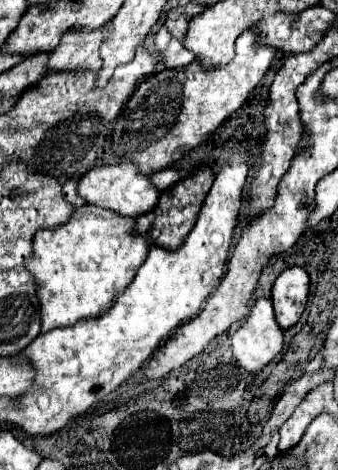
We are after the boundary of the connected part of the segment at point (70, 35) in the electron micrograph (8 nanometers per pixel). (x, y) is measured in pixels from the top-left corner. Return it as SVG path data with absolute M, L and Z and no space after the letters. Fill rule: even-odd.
M97 28L89 34L79 32L67 32L59 46L51 52L47 70L49 72L83 72L83 70L99 70L101 58L99 58L99 46L103 42L103 28Z

